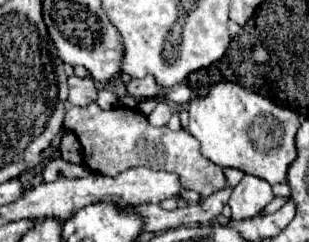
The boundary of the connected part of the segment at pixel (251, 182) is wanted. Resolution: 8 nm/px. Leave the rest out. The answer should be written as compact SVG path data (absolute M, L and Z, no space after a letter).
M246 174L240 180L240 184L232 190L232 196L228 202L232 208L232 220L254 218L272 198L274 198L272 186L266 180Z

